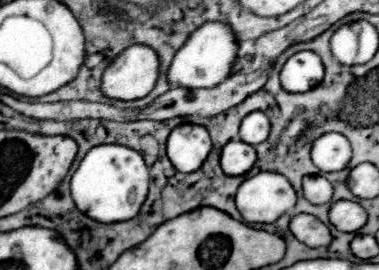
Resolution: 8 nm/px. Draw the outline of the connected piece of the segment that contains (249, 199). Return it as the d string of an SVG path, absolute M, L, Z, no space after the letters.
M259 172L239 186L235 200L245 222L271 224L295 206L297 196L285 176Z

